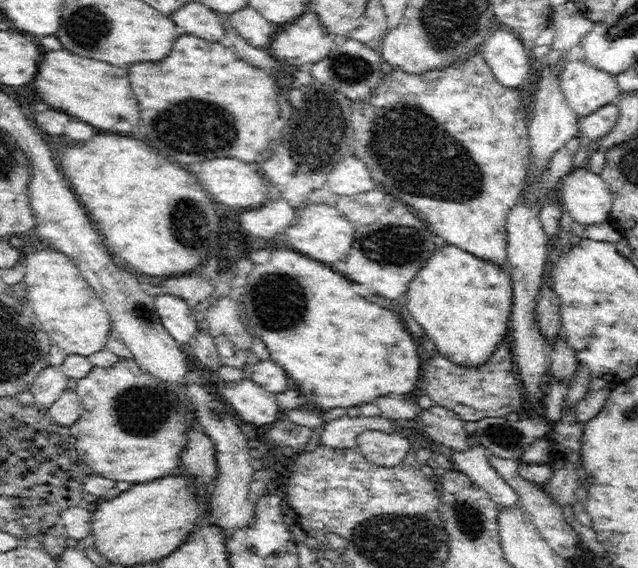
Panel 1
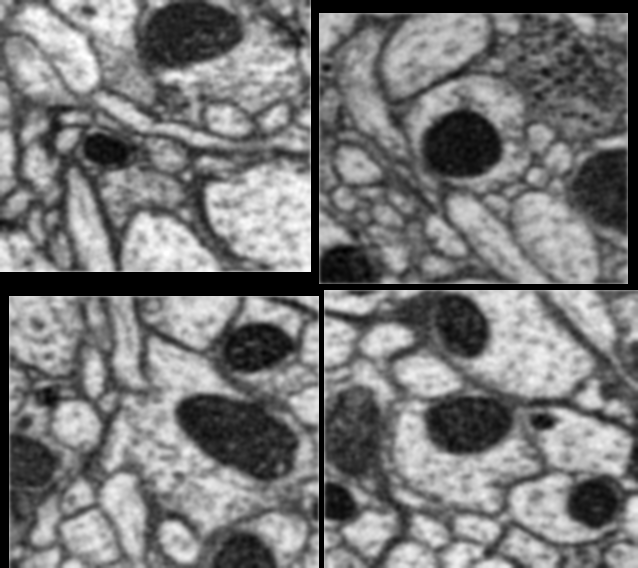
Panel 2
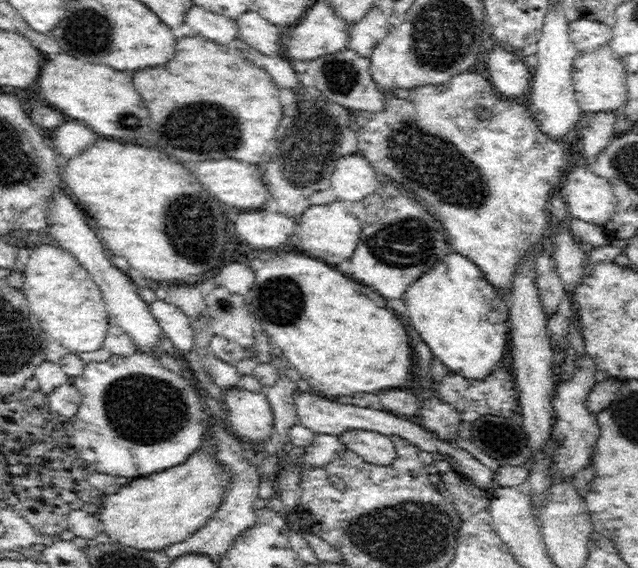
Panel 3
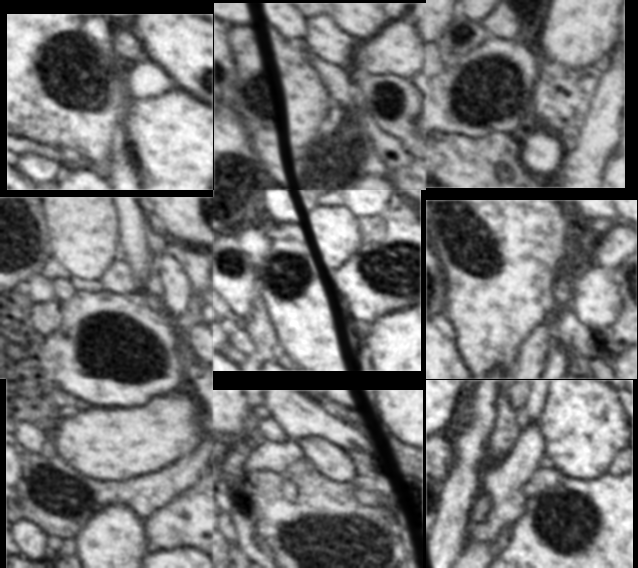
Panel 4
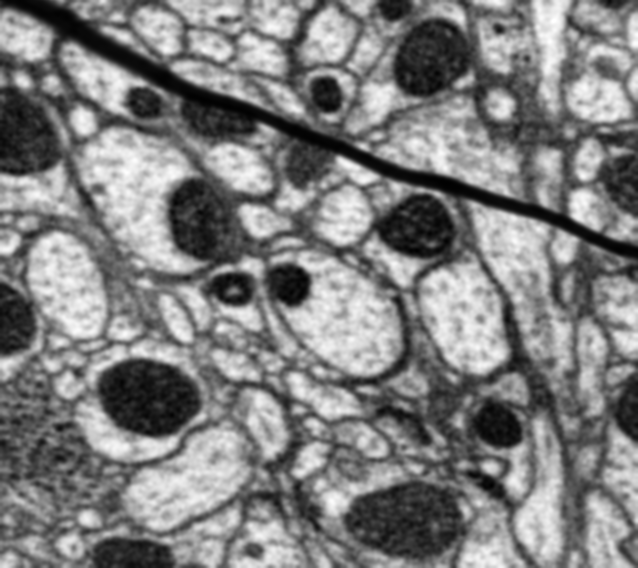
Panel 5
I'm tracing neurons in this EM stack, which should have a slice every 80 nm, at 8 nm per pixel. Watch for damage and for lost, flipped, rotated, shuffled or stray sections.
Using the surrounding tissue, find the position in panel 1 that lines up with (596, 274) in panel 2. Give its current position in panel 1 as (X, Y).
(32, 260)

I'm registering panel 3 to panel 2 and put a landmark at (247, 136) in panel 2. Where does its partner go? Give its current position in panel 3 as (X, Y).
(360, 428)

